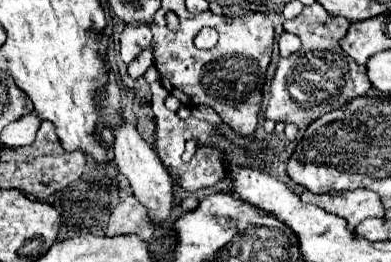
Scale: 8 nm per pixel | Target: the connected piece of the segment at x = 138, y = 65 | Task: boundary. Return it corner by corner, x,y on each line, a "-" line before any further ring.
147,49
147,51
141,53
133,63
127,65
127,71
129,71
129,75
131,75
133,81
139,81
151,65
153,65
153,53
151,53
151,49

